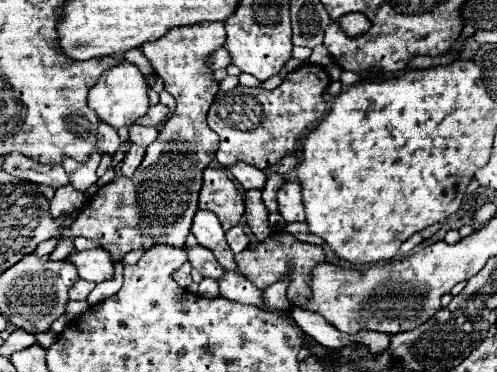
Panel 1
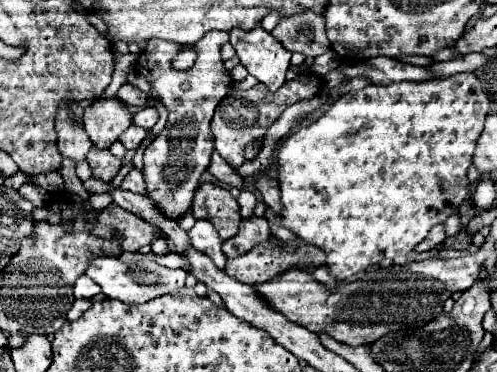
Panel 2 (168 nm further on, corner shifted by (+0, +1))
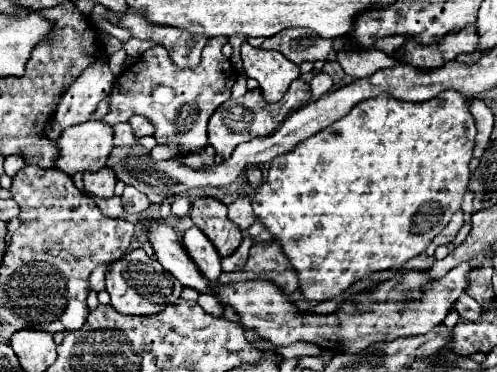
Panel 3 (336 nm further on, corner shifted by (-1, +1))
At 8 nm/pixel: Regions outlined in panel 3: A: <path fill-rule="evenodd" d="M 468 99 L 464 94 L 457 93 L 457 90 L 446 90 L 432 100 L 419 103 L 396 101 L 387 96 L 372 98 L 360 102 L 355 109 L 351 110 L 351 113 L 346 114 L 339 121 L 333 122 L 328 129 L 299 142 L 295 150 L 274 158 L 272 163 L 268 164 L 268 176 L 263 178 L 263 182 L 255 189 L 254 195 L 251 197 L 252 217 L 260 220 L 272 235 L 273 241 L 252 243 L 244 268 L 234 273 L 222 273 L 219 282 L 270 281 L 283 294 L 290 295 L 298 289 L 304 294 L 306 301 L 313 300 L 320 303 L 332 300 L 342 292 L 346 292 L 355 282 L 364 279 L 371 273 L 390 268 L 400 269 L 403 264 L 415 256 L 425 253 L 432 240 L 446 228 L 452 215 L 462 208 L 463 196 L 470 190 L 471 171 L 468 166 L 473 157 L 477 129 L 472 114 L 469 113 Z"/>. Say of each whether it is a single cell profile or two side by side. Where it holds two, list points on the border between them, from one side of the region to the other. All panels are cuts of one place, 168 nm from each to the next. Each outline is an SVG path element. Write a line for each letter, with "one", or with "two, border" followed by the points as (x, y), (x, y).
A: two, border (273, 241), (280, 247), (280, 251), (296, 275), (297, 288)

